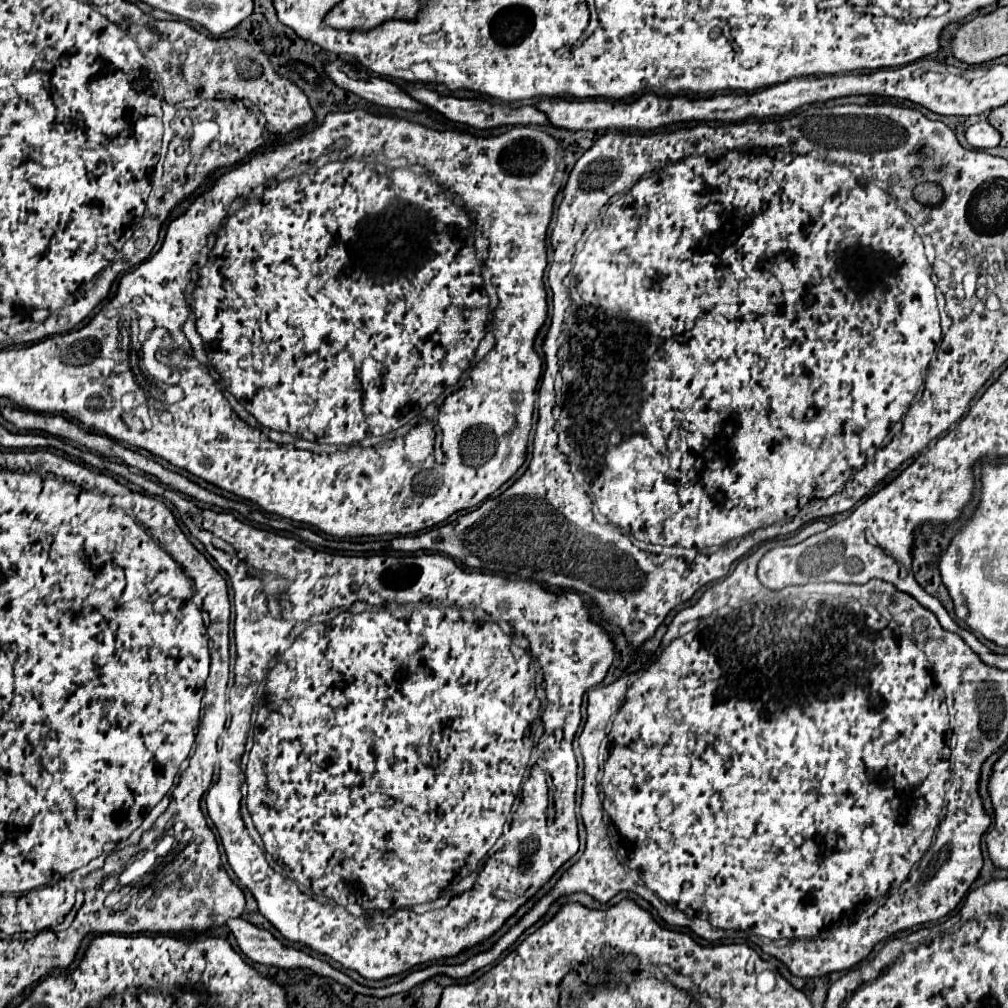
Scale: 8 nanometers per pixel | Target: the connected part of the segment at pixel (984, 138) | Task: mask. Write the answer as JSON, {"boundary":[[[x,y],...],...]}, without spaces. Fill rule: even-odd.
{"boundary":[[[976,122],[972,126],[968,126],[966,130],[966,140],[972,148],[994,148],[998,146],[1000,142],[1000,136],[998,136],[998,130],[992,128],[988,122]]]}

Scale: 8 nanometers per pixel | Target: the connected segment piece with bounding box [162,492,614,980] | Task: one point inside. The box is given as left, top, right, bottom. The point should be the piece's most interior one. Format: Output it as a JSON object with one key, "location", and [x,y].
{"location":[330,731]}

